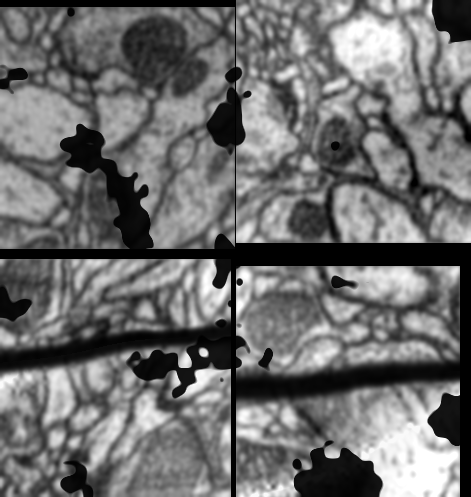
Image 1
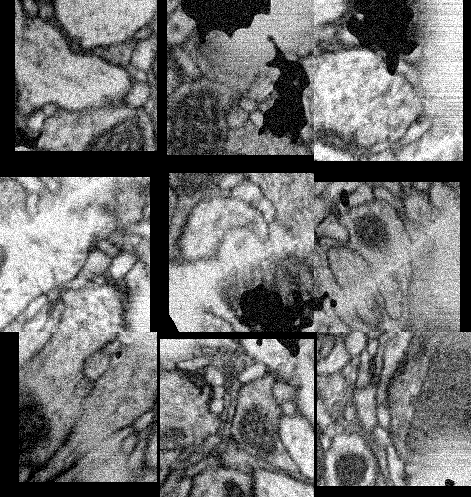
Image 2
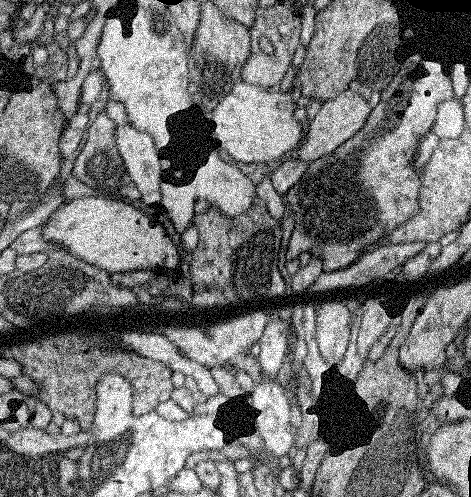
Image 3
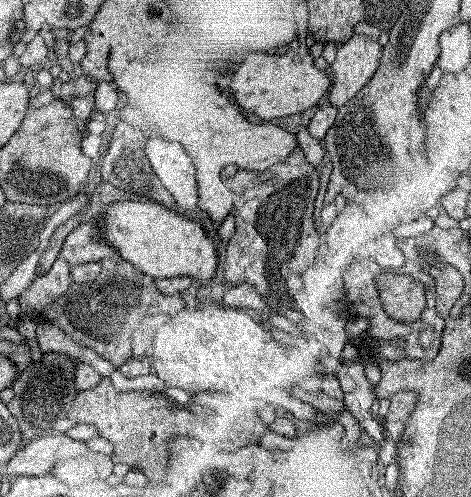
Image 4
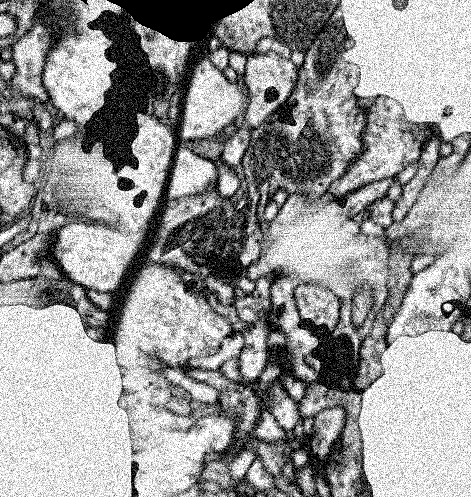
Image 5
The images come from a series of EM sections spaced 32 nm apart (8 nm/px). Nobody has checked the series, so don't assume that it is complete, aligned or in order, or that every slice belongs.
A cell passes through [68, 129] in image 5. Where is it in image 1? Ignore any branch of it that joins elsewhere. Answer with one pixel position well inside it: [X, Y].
[337, 85]

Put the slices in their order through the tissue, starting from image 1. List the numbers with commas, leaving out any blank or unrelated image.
1, 2, 5, 4, 3

